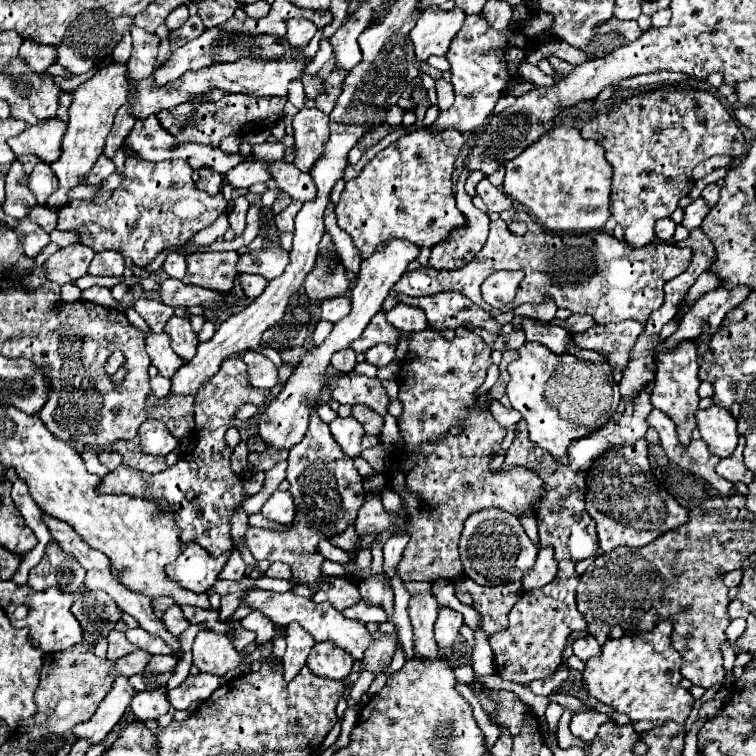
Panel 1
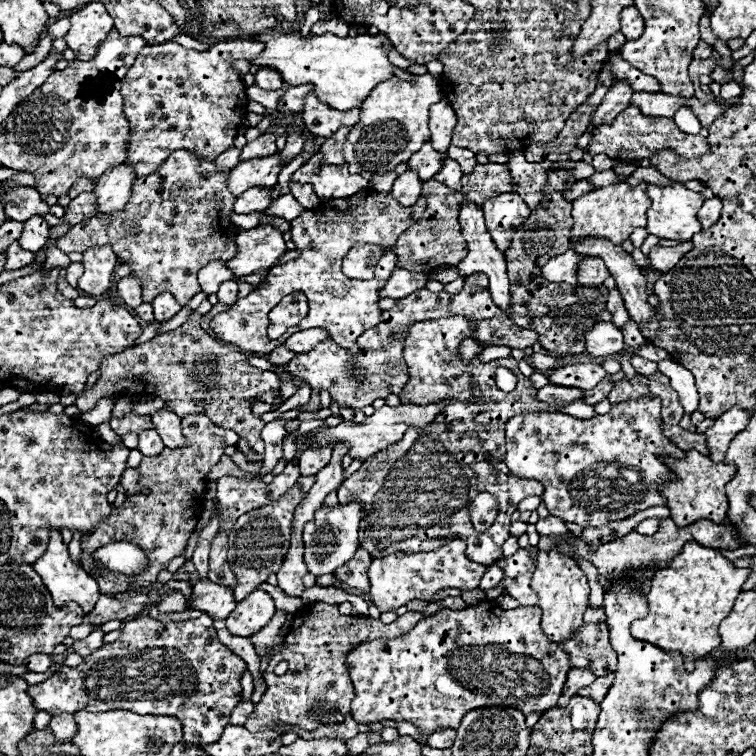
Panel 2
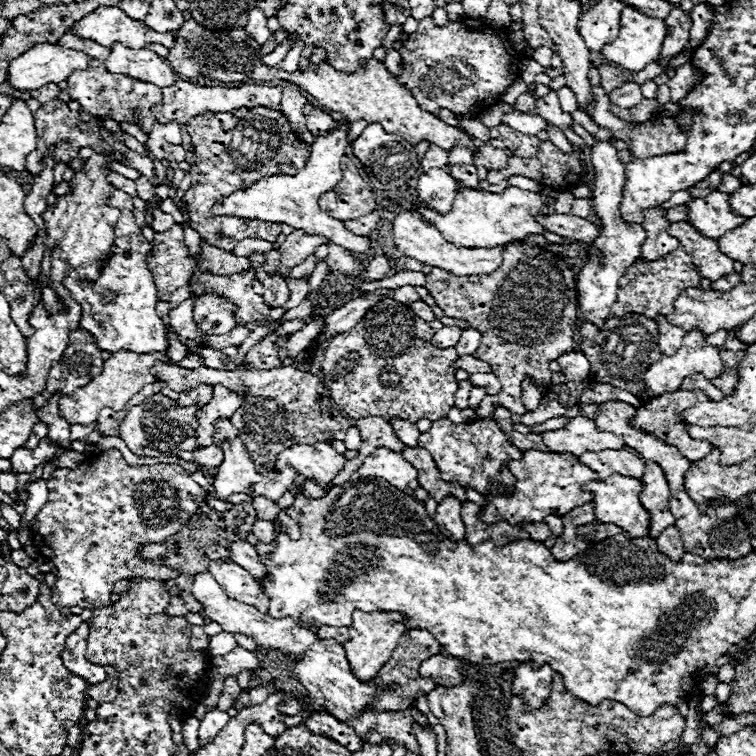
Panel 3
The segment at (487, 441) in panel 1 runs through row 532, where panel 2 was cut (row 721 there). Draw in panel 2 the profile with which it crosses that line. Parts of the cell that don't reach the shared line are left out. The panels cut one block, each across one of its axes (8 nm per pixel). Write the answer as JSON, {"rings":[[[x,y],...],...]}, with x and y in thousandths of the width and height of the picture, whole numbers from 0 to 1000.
{"rings":[[[635,796],[614,807],[582,807],[579,812],[553,823],[529,844],[500,844],[474,852],[458,870],[463,899],[471,915],[466,926],[466,947],[474,958],[503,952],[545,955],[561,974],[587,963],[606,963],[608,952],[624,937],[640,931],[672,931],[688,942],[722,942],[735,934],[746,899],[754,886],[751,865],[730,852],[717,836],[717,807],[712,802],[688,802],[664,807],[648,796]]]}

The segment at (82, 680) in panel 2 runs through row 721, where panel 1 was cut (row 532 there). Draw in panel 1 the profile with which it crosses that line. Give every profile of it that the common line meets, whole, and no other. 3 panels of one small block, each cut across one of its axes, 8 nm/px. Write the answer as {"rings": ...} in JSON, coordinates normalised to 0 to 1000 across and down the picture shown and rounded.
{"rings":[[[302,474],[291,484],[288,495],[280,497],[270,513],[265,513],[265,524],[257,529],[257,574],[259,590],[254,598],[243,601],[230,616],[222,616],[212,627],[190,627],[180,619],[164,619],[159,614],[153,622],[140,627],[130,640],[127,651],[135,653],[169,653],[169,656],[190,656],[204,661],[220,661],[228,672],[233,672],[233,690],[238,690],[238,714],[259,717],[270,722],[278,735],[291,735],[307,725],[304,712],[304,685],[325,661],[320,632],[304,619],[307,593],[299,587],[299,569],[307,556],[312,556],[312,542],[323,534],[336,534],[341,545],[352,542],[357,526],[357,516],[333,513],[328,508],[328,487],[323,487],[320,474]]]}

